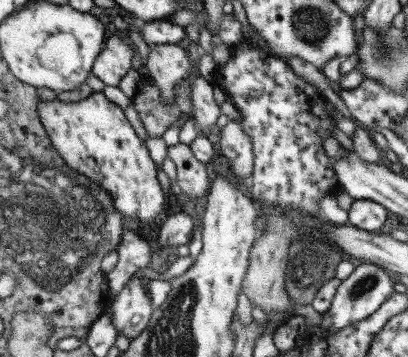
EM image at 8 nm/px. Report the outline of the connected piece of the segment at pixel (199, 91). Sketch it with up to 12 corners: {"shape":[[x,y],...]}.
{"shape":[[193,81],[193,119],[200,135],[212,135],[221,107],[212,83]]}

